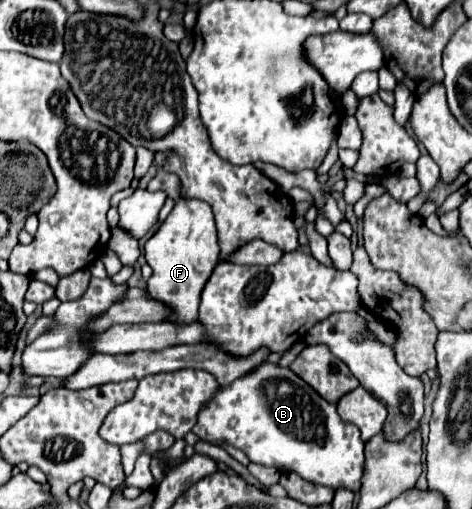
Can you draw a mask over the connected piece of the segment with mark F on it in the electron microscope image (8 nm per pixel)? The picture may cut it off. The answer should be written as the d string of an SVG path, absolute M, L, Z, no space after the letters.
M155 152L155 164L157 164L157 176L147 184L149 190L163 190L167 196L175 202L171 214L159 226L159 230L145 242L145 258L147 264L153 268L151 278L147 280L147 290L151 298L161 300L173 310L171 322L193 322L197 320L197 308L199 308L199 294L209 280L215 264L219 262L219 250L217 250L217 230L213 222L213 212L209 210L207 202L201 202L197 198L185 198L181 196L181 180L177 174L163 170L167 156L161 152Z

